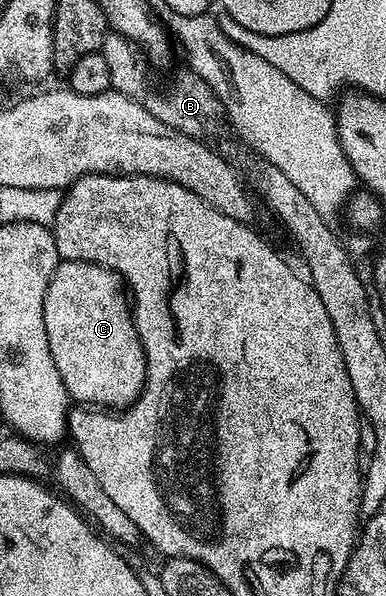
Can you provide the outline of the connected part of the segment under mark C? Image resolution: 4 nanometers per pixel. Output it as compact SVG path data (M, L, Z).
M82 260L59 261L45 292L44 326L56 370L64 382L67 395L75 403L121 410L137 400L146 380L146 355L135 329L133 311L124 282L117 273Z

